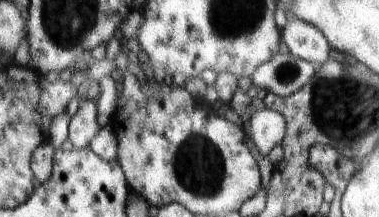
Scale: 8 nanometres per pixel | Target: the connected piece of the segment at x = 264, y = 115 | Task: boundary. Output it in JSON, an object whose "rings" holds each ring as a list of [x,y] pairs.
{"rings":[[[264,108],[254,111],[251,118],[245,123],[251,141],[260,155],[268,156],[269,151],[276,145],[281,144],[287,132],[287,121],[277,111]]]}

